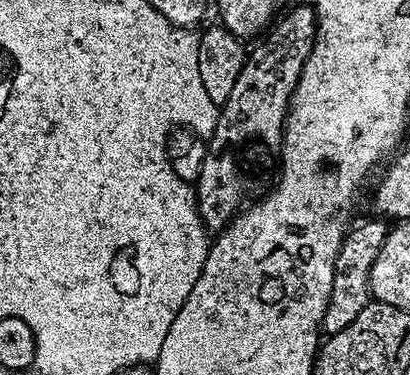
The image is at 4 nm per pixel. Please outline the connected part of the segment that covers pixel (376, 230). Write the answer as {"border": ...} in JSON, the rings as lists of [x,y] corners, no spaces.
{"border":[[[373,219],[363,225],[355,224],[347,232],[346,241],[340,247],[338,258],[334,264],[332,275],[331,294],[328,295],[328,305],[324,307],[324,319],[322,320],[321,332],[329,335],[336,331],[344,331],[360,311],[372,300],[370,295],[370,272],[372,263],[376,263],[376,255],[380,255],[380,247],[384,247],[384,239],[388,232],[385,220]]]}

